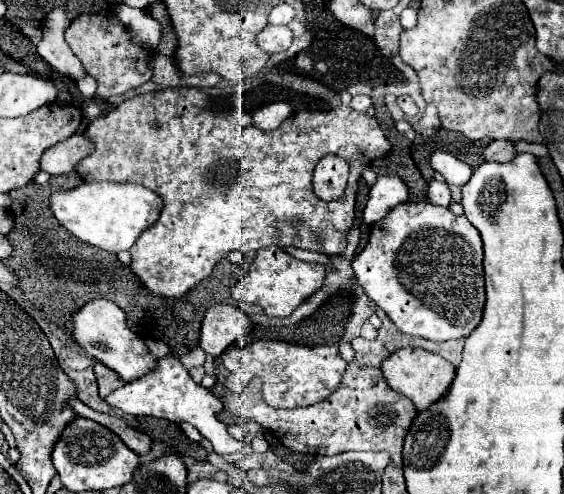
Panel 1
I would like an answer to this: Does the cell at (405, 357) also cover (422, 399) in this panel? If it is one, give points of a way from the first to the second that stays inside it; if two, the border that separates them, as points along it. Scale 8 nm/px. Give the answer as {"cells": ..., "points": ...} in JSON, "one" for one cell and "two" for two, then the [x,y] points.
{"cells":"one","points":[[417,380],[419,397]]}

